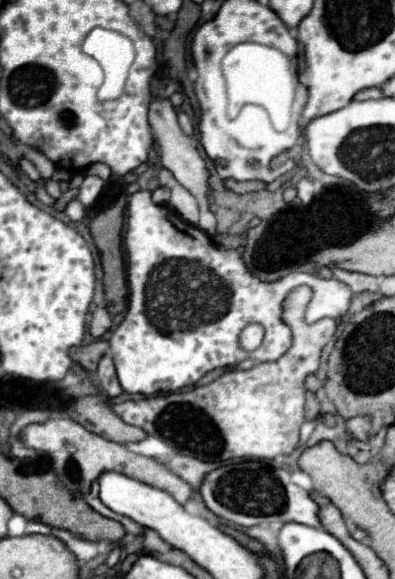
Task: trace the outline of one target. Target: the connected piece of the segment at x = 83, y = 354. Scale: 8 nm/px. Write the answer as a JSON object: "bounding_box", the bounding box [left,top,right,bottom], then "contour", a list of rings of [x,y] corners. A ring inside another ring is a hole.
{"bounding_box":[69,340,109,372],"contour":[[[95,340],[87,346],[75,346],[69,350],[69,356],[73,362],[77,362],[79,366],[83,366],[85,370],[89,372],[95,372],[97,370],[97,364],[101,360],[101,356],[109,350],[107,344],[103,344],[105,340]],[[101,342],[101,344],[99,344]]]}

